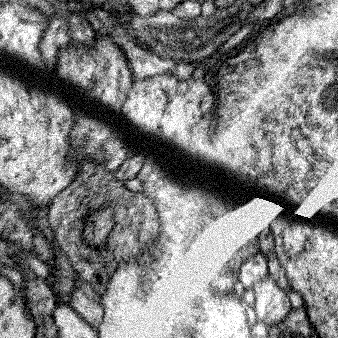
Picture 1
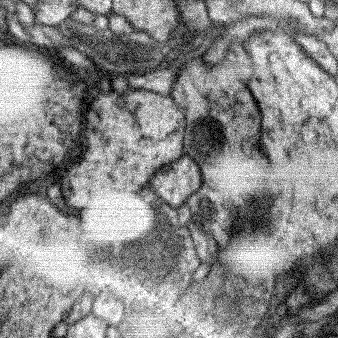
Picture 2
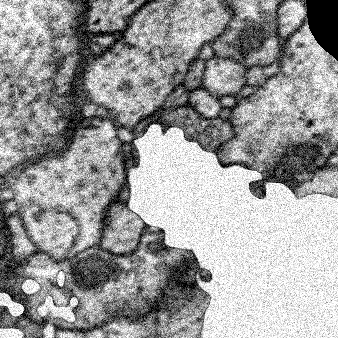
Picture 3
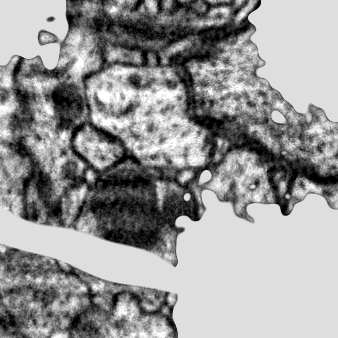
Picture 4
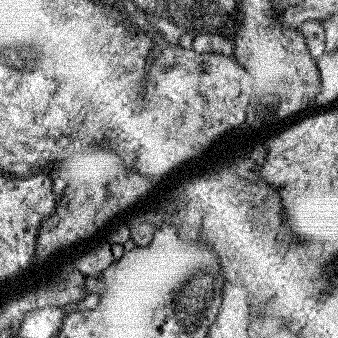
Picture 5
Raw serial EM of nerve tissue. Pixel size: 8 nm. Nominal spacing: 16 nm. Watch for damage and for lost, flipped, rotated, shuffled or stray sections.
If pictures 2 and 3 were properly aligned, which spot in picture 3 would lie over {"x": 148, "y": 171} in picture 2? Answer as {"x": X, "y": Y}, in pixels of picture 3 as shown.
{"x": 103, "y": 205}

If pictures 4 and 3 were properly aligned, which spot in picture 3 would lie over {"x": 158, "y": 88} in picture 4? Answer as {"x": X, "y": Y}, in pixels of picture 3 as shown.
{"x": 37, "y": 191}

